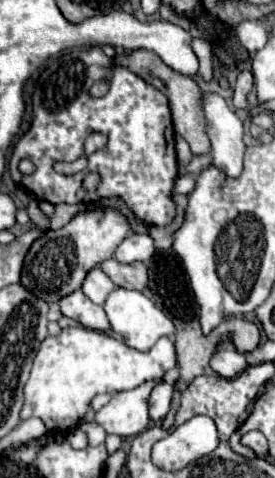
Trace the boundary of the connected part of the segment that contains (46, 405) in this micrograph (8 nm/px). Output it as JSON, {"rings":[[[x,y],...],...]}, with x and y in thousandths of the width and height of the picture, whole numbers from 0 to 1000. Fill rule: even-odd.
{"rings":[[[229,686],[207,703],[171,703],[120,753],[113,787],[84,816],[84,854],[69,874],[98,879],[135,870],[164,883],[171,900],[258,904],[273,900],[316,858],[331,837],[375,820],[484,816],[520,799],[585,795],[607,774],[636,770],[636,724],[629,711],[593,703],[542,736],[491,736],[382,695],[345,695],[316,686]]]}

